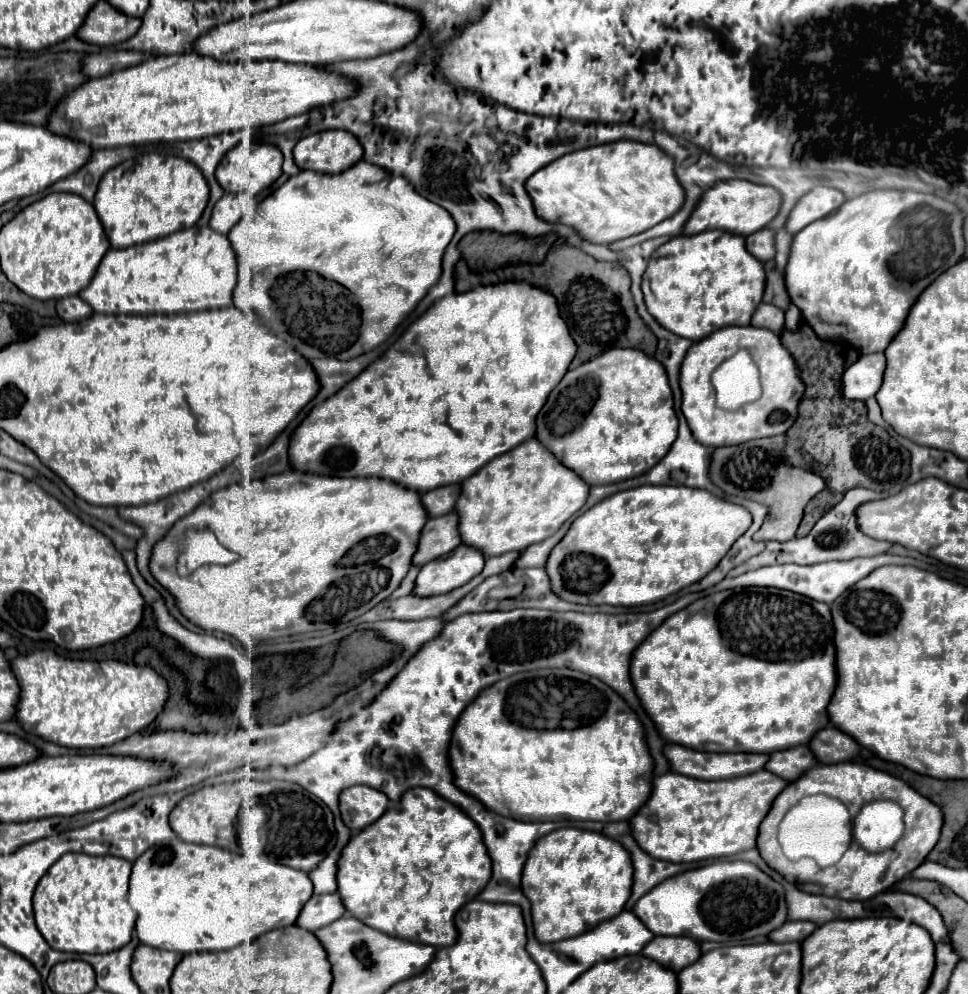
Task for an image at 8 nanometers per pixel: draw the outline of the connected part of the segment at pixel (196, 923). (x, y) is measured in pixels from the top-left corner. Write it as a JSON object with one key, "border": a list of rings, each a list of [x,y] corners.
{"border":[[[173,840],[165,846],[149,848],[149,852],[135,860],[127,898],[139,914],[135,934],[143,944],[189,954],[203,950],[229,950],[237,944],[255,940],[273,928],[289,926],[297,920],[311,894],[313,884],[309,876],[295,868],[285,868],[263,856],[243,856],[219,846]]]}

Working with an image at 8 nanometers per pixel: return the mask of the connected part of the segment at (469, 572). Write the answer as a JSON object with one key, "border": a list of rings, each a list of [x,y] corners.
{"border":[[[461,544],[449,556],[431,560],[421,568],[415,580],[415,592],[425,592],[425,596],[449,592],[469,582],[473,576],[481,574],[483,566],[485,566],[483,552],[467,544]]]}

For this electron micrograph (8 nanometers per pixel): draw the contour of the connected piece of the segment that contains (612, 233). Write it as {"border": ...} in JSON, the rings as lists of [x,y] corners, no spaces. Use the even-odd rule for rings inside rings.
{"border":[[[617,140],[565,154],[553,164],[547,164],[539,172],[535,172],[527,180],[525,188],[529,196],[533,196],[537,214],[545,216],[549,222],[573,226],[585,240],[593,240],[595,244],[617,242],[621,238],[641,234],[677,214],[685,204],[685,188],[677,180],[673,156],[663,152],[659,146],[633,140]]]}

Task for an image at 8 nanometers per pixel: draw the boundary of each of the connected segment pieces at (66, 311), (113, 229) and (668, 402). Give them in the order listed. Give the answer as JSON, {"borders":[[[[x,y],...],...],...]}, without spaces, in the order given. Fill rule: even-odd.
{"borders":[[[[67,296],[57,302],[57,314],[63,322],[81,322],[93,316],[93,310],[79,296]]],[[[141,154],[111,168],[99,182],[93,206],[109,236],[111,248],[129,248],[191,228],[203,214],[209,186],[201,170],[185,158]]],[[[613,348],[569,370],[539,412],[535,438],[591,486],[645,474],[677,438],[673,392],[663,364],[635,348]]]]}

